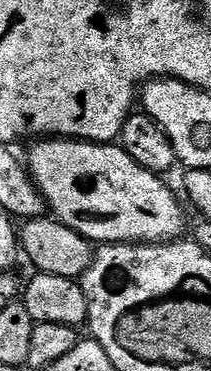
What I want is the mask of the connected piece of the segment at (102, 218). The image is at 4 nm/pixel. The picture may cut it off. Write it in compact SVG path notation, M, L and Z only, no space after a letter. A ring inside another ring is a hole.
M50 137L48 139L37 139L32 142L27 156L27 168L29 174L33 176L33 181L37 189L45 197L46 206L51 210L52 216L56 220L62 221L67 227L74 229L79 235L83 235L90 243L164 243L167 241L178 240L181 233L186 232L187 221L185 225L185 213L181 210L181 205L177 202L177 197L164 185L162 178L158 174L147 171L127 155L127 151L121 148L117 143L98 143L95 141L78 141L67 137Z

